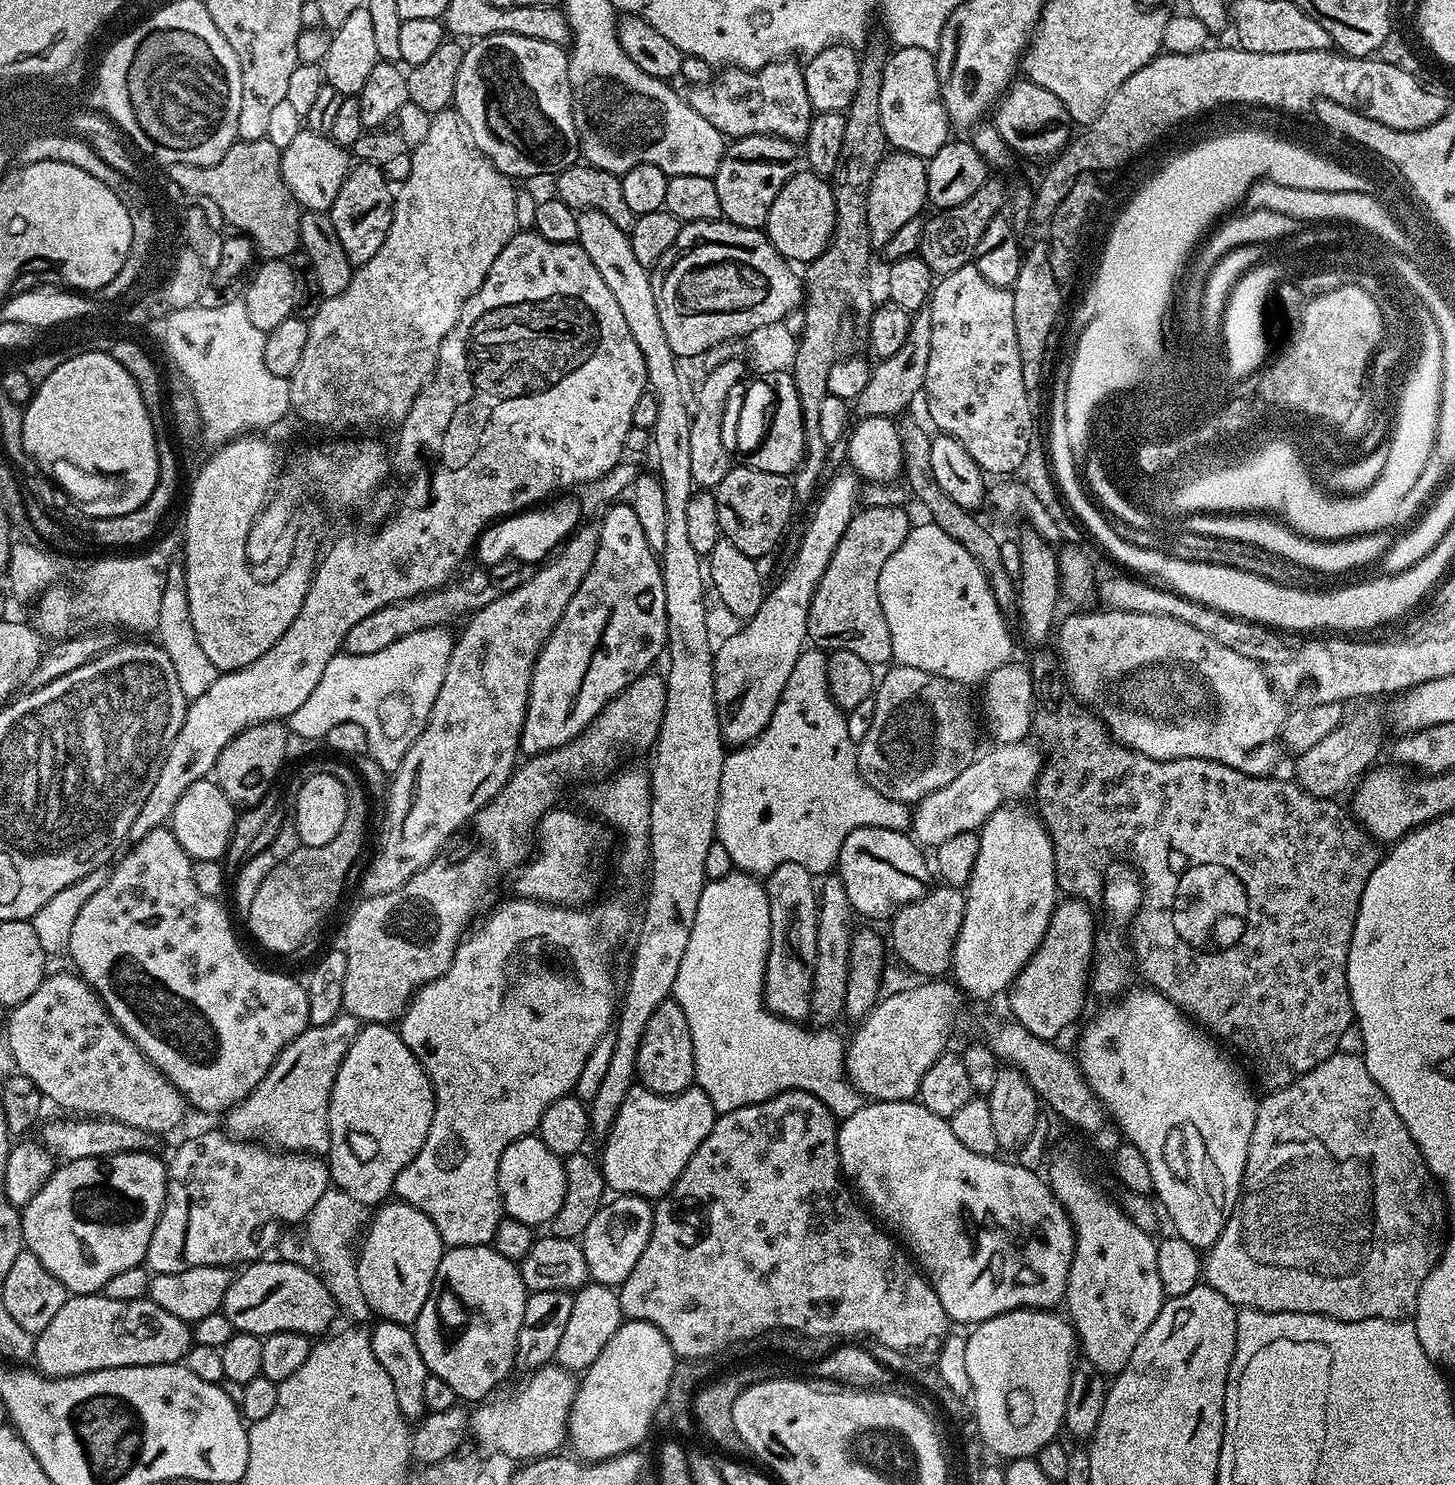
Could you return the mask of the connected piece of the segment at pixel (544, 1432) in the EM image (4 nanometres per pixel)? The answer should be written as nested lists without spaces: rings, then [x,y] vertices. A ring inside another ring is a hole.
[[[545,1366],[536,1369],[527,1377],[528,1380],[521,1388],[508,1392],[505,1396],[501,1394],[485,1398],[475,1405],[476,1409],[470,1412],[470,1436],[481,1448],[484,1454],[509,1455],[515,1462],[531,1462],[540,1459],[541,1456],[551,1456],[565,1447],[568,1439],[568,1415],[572,1409],[572,1403],[576,1397],[578,1380],[568,1369],[559,1366]]]

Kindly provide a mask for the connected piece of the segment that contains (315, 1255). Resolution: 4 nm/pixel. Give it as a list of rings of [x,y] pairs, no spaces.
[[[330,1186],[313,1210],[303,1221],[302,1234],[284,1234],[277,1241],[276,1252],[279,1259],[298,1264],[304,1269],[319,1276],[330,1294],[336,1300],[337,1314],[332,1323],[331,1333],[336,1335],[346,1330],[363,1325],[372,1311],[366,1302],[362,1286],[359,1285],[357,1268],[354,1263],[354,1252],[350,1250],[352,1238],[368,1218],[367,1207],[356,1202],[345,1191]]]

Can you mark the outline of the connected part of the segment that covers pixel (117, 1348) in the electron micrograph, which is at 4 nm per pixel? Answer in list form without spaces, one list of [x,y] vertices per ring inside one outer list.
[[[101,1293],[73,1295],[54,1314],[53,1321],[36,1337],[34,1364],[45,1376],[81,1376],[107,1368],[130,1366],[154,1366],[155,1364],[179,1364],[194,1343],[194,1332],[189,1321],[162,1310],[150,1298],[134,1302],[119,1302],[106,1298]]]

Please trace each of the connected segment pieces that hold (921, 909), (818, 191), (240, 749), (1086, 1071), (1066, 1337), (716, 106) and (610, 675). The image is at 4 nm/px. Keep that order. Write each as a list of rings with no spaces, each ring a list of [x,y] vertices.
[[[941,883],[940,888],[937,886],[929,887],[928,892],[922,898],[918,898],[914,902],[910,902],[906,906],[902,906],[891,917],[890,923],[892,923],[892,944],[890,940],[890,948],[896,951],[896,956],[909,968],[912,972],[917,972],[917,977],[920,978],[940,978],[945,975],[952,967],[952,955],[954,954],[954,946],[956,945],[956,939],[958,938],[958,930],[962,930],[962,918],[964,917],[964,911],[966,910],[966,902],[964,901],[964,892],[959,888],[954,888],[950,884]]]
[[[797,170],[786,186],[778,190],[778,198],[774,198],[774,206],[770,206],[766,235],[774,250],[778,250],[785,260],[807,266],[820,257],[822,250],[826,250],[835,225],[831,183],[814,171]]]
[[[267,720],[261,724],[249,724],[218,754],[214,779],[233,805],[256,804],[266,793],[273,791],[276,775],[284,764],[288,752],[290,732],[279,720]]]
[[[1151,986],[1143,987],[1136,988],[1133,992],[1131,990],[1125,991],[1115,1002],[1109,1003],[1112,1004],[1109,1008],[1102,1009],[1085,1026],[1084,1033],[1080,1036],[1078,1065],[1080,1073],[1086,1078],[1094,1095],[1104,1103],[1104,1110],[1108,1113],[1111,1123],[1120,1127],[1120,1132],[1124,1135],[1121,1137],[1127,1143],[1138,1146],[1138,1150],[1142,1150],[1142,1155],[1146,1158],[1150,1169],[1152,1192],[1166,1213],[1167,1219],[1168,1216],[1172,1219],[1172,1224],[1176,1227],[1173,1228],[1175,1235],[1181,1236],[1186,1242],[1190,1242],[1190,1246],[1194,1246],[1198,1250],[1207,1250],[1216,1241],[1218,1234],[1222,1234],[1230,1214],[1236,1208],[1236,1200],[1240,1197],[1240,1184],[1244,1181],[1250,1138],[1254,1134],[1258,1096],[1252,1093],[1252,1084],[1244,1077],[1243,1070],[1223,1052],[1225,1049],[1205,1029],[1197,1026],[1189,1017],[1185,1016],[1180,1009],[1174,1006],[1174,1002],[1170,1002],[1170,998],[1166,998]]]
[[[1018,1308],[1015,1312],[1007,1312],[1001,1316],[995,1316],[989,1320],[975,1325],[971,1329],[972,1333],[966,1336],[966,1371],[970,1373],[970,1386],[972,1394],[970,1397],[971,1407],[974,1409],[974,1423],[979,1439],[983,1441],[983,1447],[990,1453],[997,1452],[1000,1456],[1005,1456],[1005,1461],[1026,1460],[1035,1457],[1036,1453],[1042,1450],[1042,1446],[1053,1443],[1057,1439],[1056,1435],[1061,1435],[1064,1426],[1064,1415],[1066,1414],[1066,1394],[1070,1394],[1070,1378],[1073,1367],[1078,1359],[1078,1337],[1075,1328],[1063,1315],[1059,1316],[1056,1310],[1037,1310],[1035,1308]]]
[[[785,58],[782,60],[775,60],[774,63],[766,65],[764,68],[759,68],[756,72],[747,72],[745,68],[733,68],[731,66],[725,67],[724,72],[715,77],[712,83],[707,86],[696,86],[691,89],[692,93],[687,93],[686,99],[688,105],[694,110],[698,110],[698,114],[702,114],[702,118],[706,118],[706,122],[710,122],[710,126],[714,126],[714,130],[721,132],[726,138],[739,138],[741,136],[781,136],[783,140],[790,140],[793,142],[803,141],[804,135],[808,133],[808,124],[814,115],[814,109],[810,102],[810,94],[806,94],[806,82],[804,81],[803,67],[798,63],[795,64],[795,59]]]
[[[617,502],[603,513],[604,521],[599,521],[600,545],[598,554],[590,566],[590,570],[584,575],[584,581],[578,586],[574,598],[566,606],[562,618],[556,623],[556,628],[544,641],[543,648],[536,655],[536,663],[532,666],[532,681],[528,687],[528,709],[524,719],[524,729],[520,735],[520,752],[525,757],[537,756],[543,752],[554,750],[558,746],[568,744],[578,734],[582,734],[594,722],[594,718],[604,709],[619,692],[624,692],[630,682],[634,682],[640,676],[649,671],[648,668],[656,659],[661,659],[668,642],[668,631],[666,630],[666,590],[662,584],[662,574],[660,573],[660,562],[657,553],[653,552],[650,542],[646,542],[646,534],[642,534],[642,526],[638,523],[638,514],[634,514],[631,503]]]

